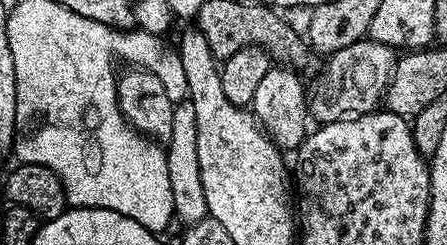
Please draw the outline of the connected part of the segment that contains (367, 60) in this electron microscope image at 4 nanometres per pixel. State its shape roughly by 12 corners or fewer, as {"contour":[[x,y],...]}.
{"contour":[[362,39],[328,54],[307,89],[314,122],[372,113],[395,50]]}

